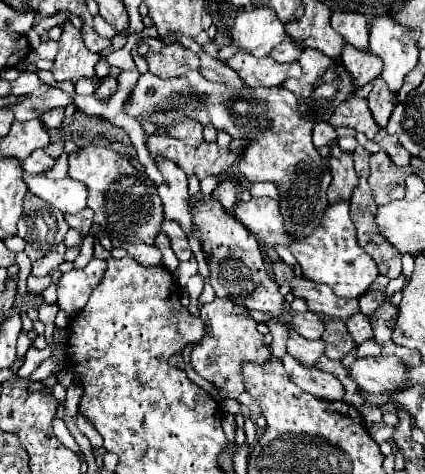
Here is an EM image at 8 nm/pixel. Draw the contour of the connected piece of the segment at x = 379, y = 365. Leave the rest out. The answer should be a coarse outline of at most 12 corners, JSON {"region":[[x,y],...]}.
{"region":[[395,356],[357,358],[347,372],[369,394],[393,394],[407,376]]}

